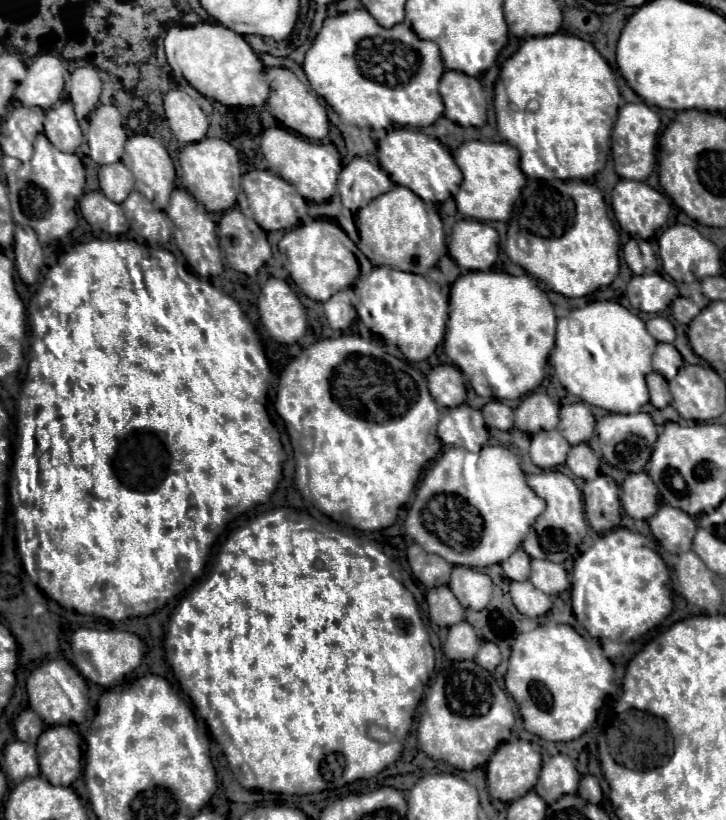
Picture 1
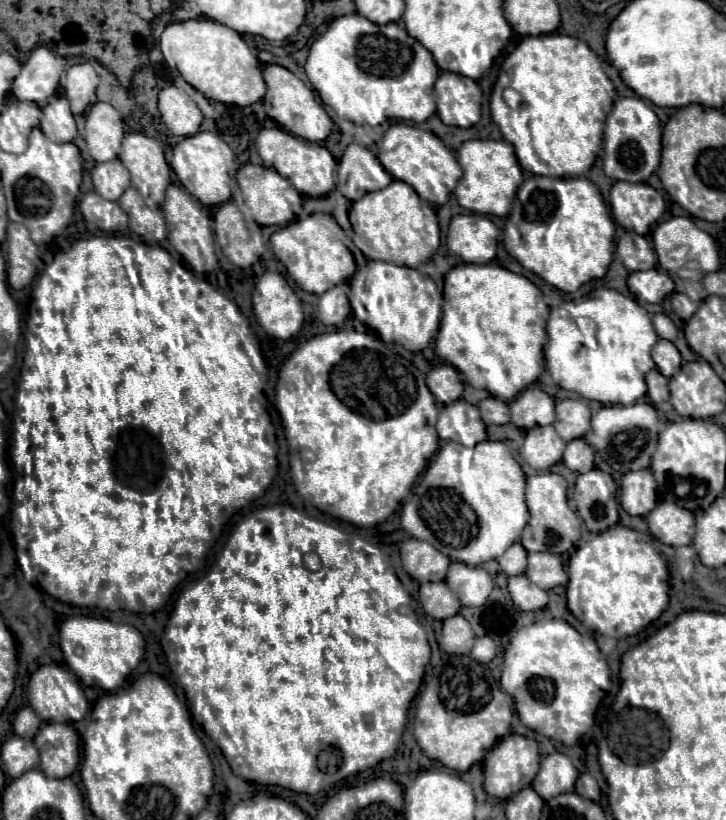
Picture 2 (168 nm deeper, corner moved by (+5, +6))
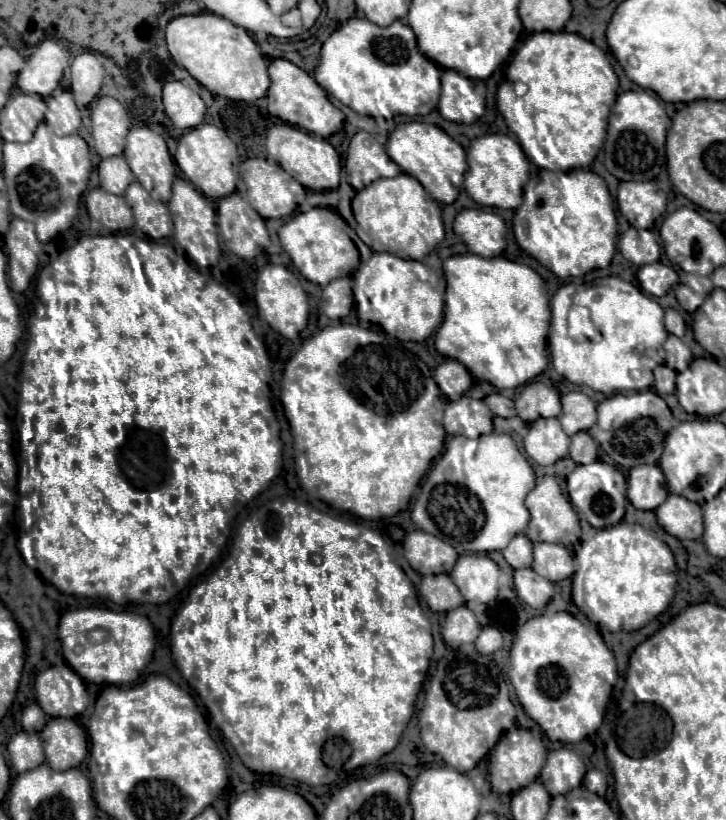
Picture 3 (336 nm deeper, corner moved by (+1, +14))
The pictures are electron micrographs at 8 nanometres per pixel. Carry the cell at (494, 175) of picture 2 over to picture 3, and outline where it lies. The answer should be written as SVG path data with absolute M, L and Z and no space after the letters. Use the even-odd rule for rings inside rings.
M493 133L475 138L467 150L469 170L465 174L467 194L481 206L491 208L517 208L523 198L523 186L529 178L529 160L519 142L510 134Z

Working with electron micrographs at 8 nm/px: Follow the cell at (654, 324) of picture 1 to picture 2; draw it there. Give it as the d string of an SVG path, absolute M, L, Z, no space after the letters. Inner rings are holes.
M655 314L653 316L653 326L655 326L655 332L659 334L659 338L673 340L677 336L677 328L667 314Z

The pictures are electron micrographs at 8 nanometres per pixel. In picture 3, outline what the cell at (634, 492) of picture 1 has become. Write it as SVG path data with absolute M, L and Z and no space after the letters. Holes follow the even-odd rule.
M635 466L629 472L627 498L639 510L655 510L667 498L667 486L659 466Z

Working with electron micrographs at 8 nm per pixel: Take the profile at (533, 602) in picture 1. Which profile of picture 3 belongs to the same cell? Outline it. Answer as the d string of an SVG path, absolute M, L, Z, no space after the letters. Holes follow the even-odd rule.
M531 568L515 570L515 590L523 602L537 610L543 610L553 596L553 584L535 574Z

